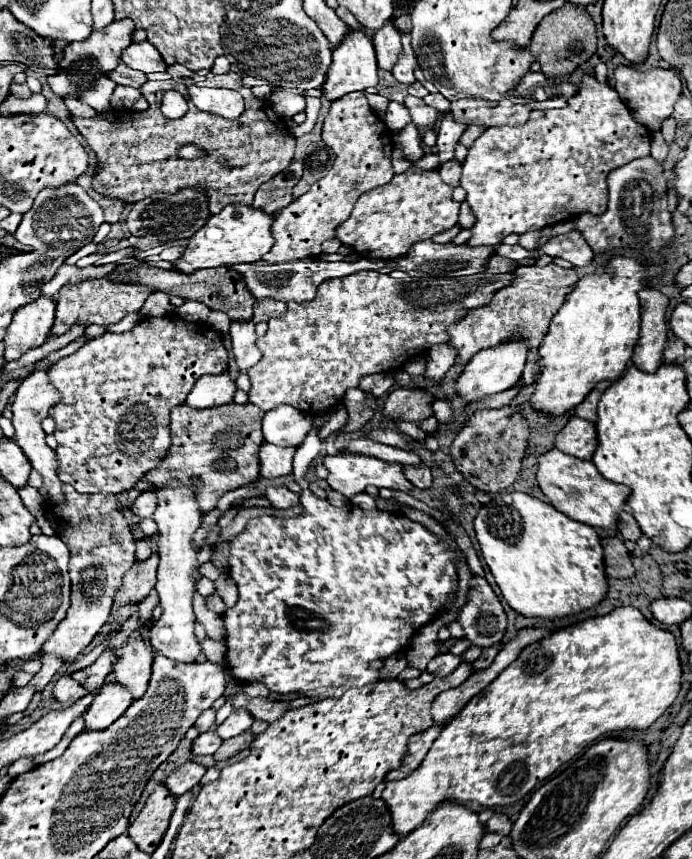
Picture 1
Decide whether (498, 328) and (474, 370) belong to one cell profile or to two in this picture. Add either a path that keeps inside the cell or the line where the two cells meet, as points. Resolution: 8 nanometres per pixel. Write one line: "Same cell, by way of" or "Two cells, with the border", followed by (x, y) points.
Two cells, with the border (467, 362), (478, 354), (479, 351), (496, 347), (499, 343), (507, 342), (516, 336), (521, 336), (530, 345), (528, 359), (521, 380)

